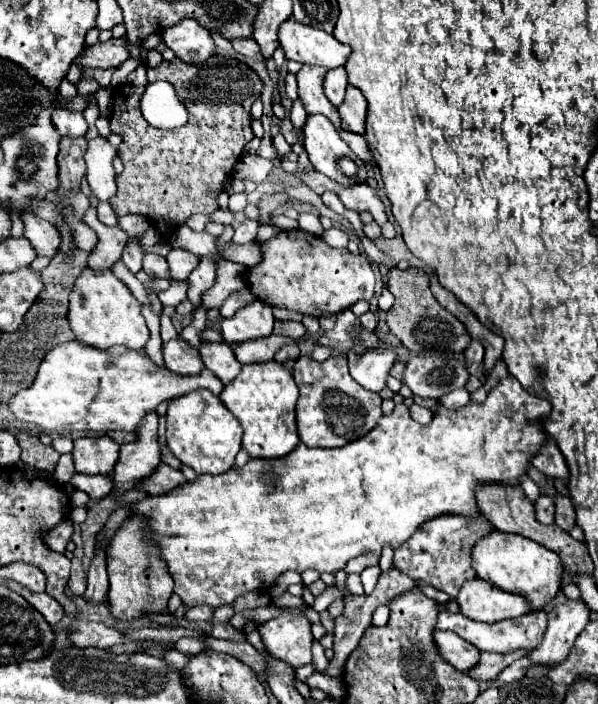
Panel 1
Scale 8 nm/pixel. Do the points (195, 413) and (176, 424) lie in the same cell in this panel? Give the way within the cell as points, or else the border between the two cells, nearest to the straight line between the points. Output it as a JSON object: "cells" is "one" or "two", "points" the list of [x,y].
{"cells":"one","points":[[180,418]]}

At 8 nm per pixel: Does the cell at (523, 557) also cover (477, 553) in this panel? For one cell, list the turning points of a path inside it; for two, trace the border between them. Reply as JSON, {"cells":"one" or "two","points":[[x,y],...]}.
{"cells":"one","points":[[500,559]]}

